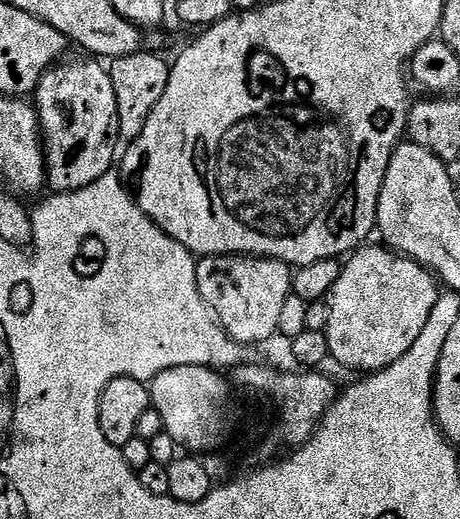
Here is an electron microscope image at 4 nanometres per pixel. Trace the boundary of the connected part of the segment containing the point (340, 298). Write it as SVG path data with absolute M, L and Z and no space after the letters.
M360 247L346 258L341 275L326 297L329 307L329 339L330 360L344 365L347 369L356 369L359 375L374 375L381 369L388 369L401 355L417 343L421 331L425 331L425 323L429 323L429 314L441 295L441 285L435 274L423 265L402 257L386 247L367 249Z

